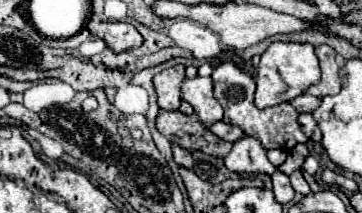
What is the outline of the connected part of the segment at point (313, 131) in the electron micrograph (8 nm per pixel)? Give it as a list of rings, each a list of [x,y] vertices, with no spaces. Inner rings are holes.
[[[300,114],[300,116],[298,116],[298,122],[300,122],[302,132],[304,132],[310,140],[314,140],[314,142],[320,142],[320,140],[322,140],[322,132],[320,132],[316,120],[312,118],[312,114]]]

